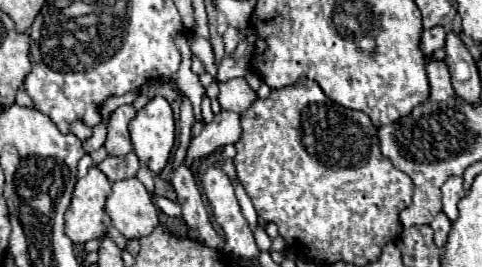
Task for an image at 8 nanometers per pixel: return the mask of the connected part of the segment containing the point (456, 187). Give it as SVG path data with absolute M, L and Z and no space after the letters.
M449 177L445 181L445 185L441 187L443 191L443 211L447 213L447 217L451 221L457 219L459 211L457 211L457 203L465 197L465 189L463 189L463 177Z

